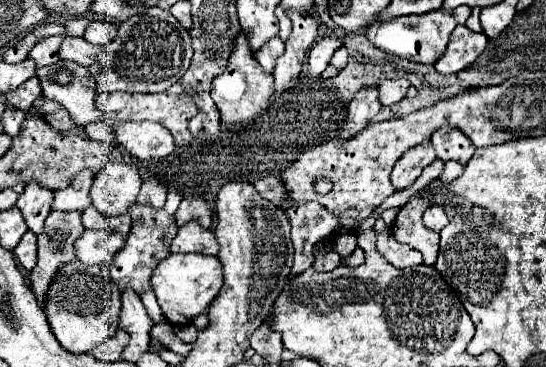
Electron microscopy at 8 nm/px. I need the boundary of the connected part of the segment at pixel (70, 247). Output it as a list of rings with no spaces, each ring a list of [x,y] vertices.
[[[51,211],[49,217],[45,219],[45,229],[37,235],[37,245],[39,245],[39,255],[37,255],[37,265],[29,271],[29,285],[31,291],[37,297],[39,307],[45,307],[45,299],[47,299],[47,291],[51,285],[53,275],[57,275],[59,267],[65,263],[73,263],[77,261],[75,255],[75,239],[79,239],[79,235],[83,235],[83,225],[81,225],[81,213],[79,211],[65,211],[65,213],[57,213]]]

